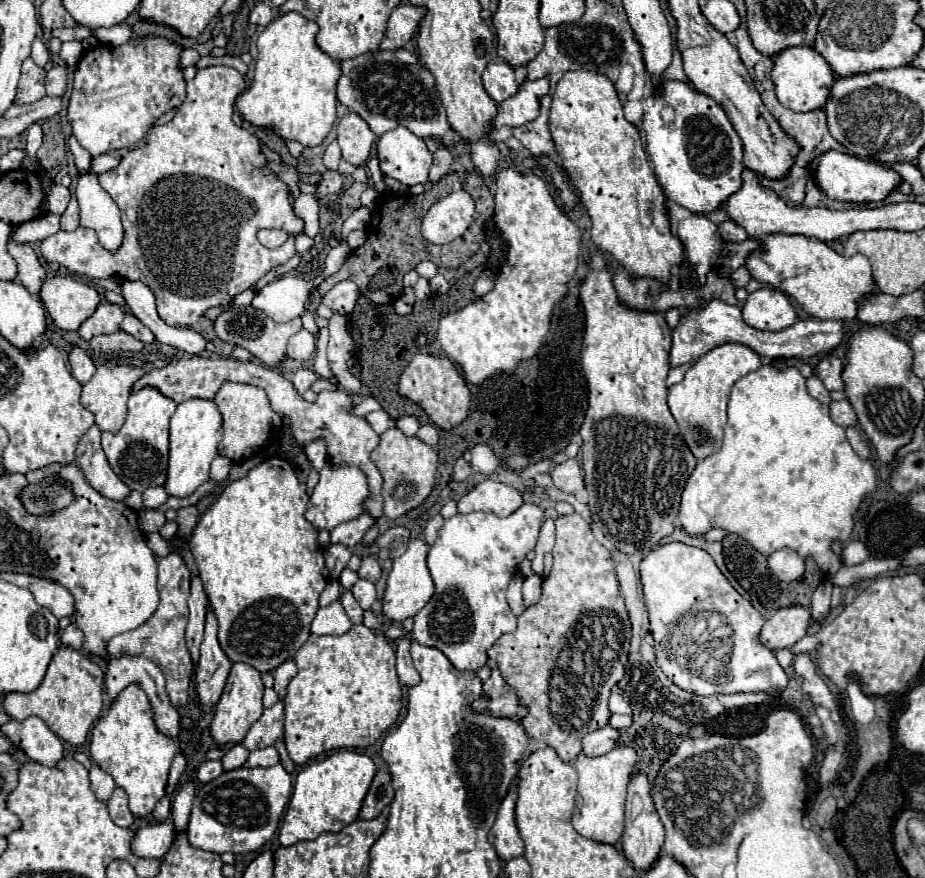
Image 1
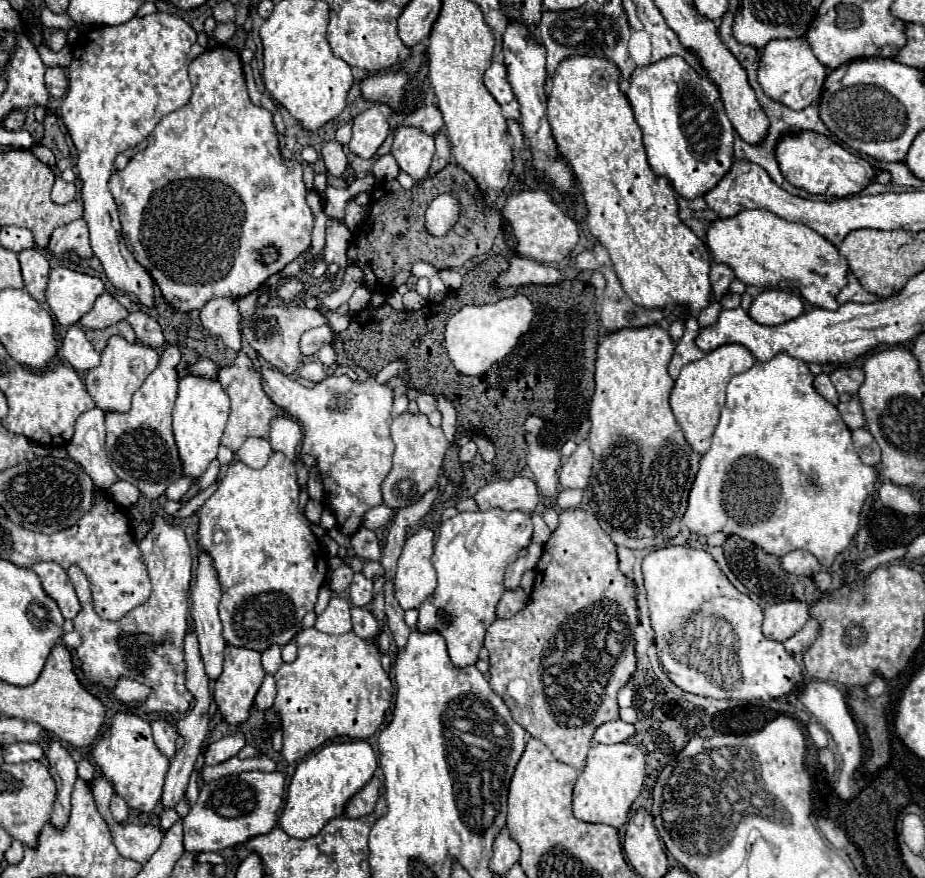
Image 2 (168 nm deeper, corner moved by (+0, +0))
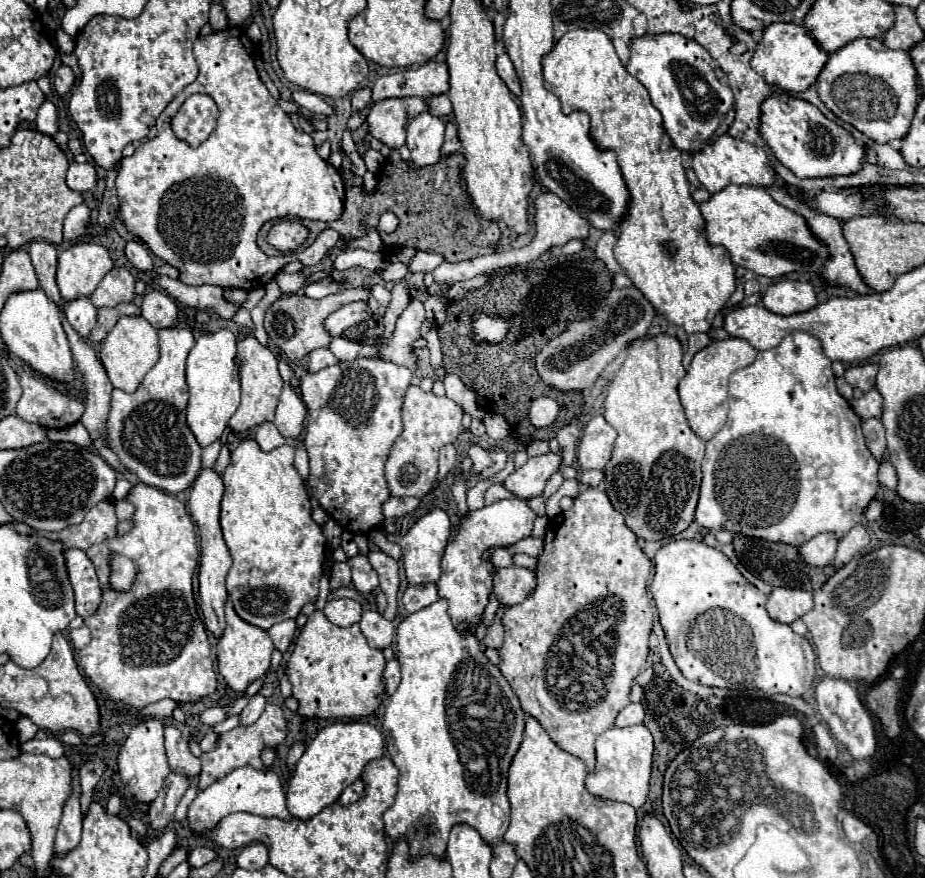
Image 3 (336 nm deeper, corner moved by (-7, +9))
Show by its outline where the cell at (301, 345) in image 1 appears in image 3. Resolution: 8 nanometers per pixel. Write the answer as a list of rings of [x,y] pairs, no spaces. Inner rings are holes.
[[[351,302],[351,304],[339,308],[337,312],[333,312],[325,320],[325,328],[329,330],[329,334],[341,336],[343,330],[351,328],[353,324],[365,322],[367,318],[369,318],[369,306],[367,306],[367,302]]]

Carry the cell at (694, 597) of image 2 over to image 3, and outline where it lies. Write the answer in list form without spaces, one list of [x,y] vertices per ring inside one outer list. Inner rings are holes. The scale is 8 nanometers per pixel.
[[[673,540],[669,542],[667,546],[663,546],[657,556],[655,556],[655,576],[653,576],[653,582],[651,582],[651,594],[653,594],[653,600],[655,600],[655,606],[657,606],[657,612],[659,612],[659,620],[661,620],[661,626],[665,630],[665,636],[667,636],[667,642],[669,642],[669,650],[679,666],[679,670],[683,672],[685,678],[693,680],[693,682],[699,682],[699,684],[705,684],[705,686],[717,686],[717,688],[731,688],[731,690],[761,690],[765,694],[789,694],[789,696],[803,696],[807,690],[811,690],[813,686],[813,680],[815,680],[815,652],[813,652],[813,646],[809,644],[809,640],[805,636],[799,636],[791,630],[789,624],[783,624],[783,622],[775,622],[767,610],[765,610],[765,602],[767,602],[767,596],[757,590],[751,582],[747,582],[743,578],[743,574],[735,568],[735,564],[719,550],[707,546],[705,542],[697,542],[697,540]]]

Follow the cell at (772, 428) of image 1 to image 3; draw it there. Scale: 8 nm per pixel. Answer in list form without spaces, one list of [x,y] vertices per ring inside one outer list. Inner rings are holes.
[[[791,332],[783,338],[783,342],[771,350],[763,350],[757,354],[755,362],[737,370],[729,380],[727,380],[727,424],[707,442],[707,452],[703,458],[703,482],[701,482],[701,494],[699,494],[699,504],[695,510],[695,522],[707,530],[729,530],[729,532],[739,532],[745,536],[753,538],[763,538],[769,542],[781,542],[781,544],[791,544],[791,546],[803,546],[807,540],[821,532],[833,532],[839,540],[863,518],[863,510],[867,504],[873,500],[879,480],[877,480],[877,468],[879,462],[871,456],[869,448],[865,448],[865,438],[861,432],[861,420],[859,416],[853,418],[853,408],[849,402],[837,392],[835,384],[835,374],[831,370],[831,360],[823,354],[819,338],[807,332]]]

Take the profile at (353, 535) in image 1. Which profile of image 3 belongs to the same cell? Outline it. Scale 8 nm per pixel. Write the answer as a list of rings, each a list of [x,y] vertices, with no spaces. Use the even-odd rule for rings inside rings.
[[[391,496],[383,504],[383,514],[385,514],[385,518],[399,518],[399,516],[409,514],[417,506],[419,506],[419,498],[395,498],[395,496]]]

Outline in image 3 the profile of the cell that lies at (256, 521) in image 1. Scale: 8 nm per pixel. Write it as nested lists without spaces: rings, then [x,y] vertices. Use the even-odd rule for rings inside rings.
[[[249,438],[237,444],[231,452],[231,464],[223,472],[225,494],[221,502],[223,538],[233,556],[233,566],[227,574],[227,592],[235,612],[249,624],[269,630],[273,624],[287,618],[297,618],[307,602],[315,602],[319,594],[319,576],[325,558],[325,538],[319,524],[311,518],[311,504],[301,476],[293,466],[293,446],[279,446],[263,452],[257,440]]]

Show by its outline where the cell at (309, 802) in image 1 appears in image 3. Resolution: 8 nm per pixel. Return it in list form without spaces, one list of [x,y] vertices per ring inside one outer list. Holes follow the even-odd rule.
[[[335,722],[327,724],[319,730],[315,740],[307,746],[305,754],[299,758],[293,778],[287,788],[287,808],[295,818],[307,820],[315,814],[319,814],[325,806],[333,804],[341,792],[353,784],[365,764],[369,760],[381,758],[385,752],[385,740],[381,732],[367,722]]]

